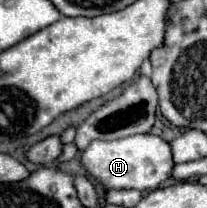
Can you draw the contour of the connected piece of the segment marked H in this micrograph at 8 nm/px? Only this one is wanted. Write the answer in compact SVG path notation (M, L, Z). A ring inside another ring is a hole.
M148 134L148 136L128 136L112 142L94 140L82 152L82 166L92 178L102 182L104 188L136 188L144 192L162 186L172 176L174 160L170 144L160 136Z

